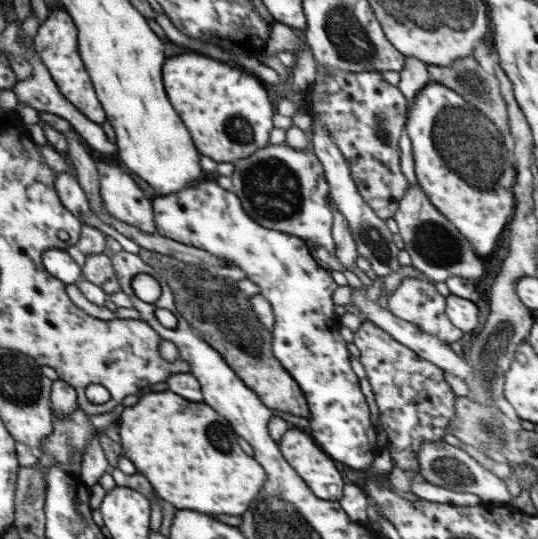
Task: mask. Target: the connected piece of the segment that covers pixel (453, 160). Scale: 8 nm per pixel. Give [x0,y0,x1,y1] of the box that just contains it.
[404,82,517,256]

